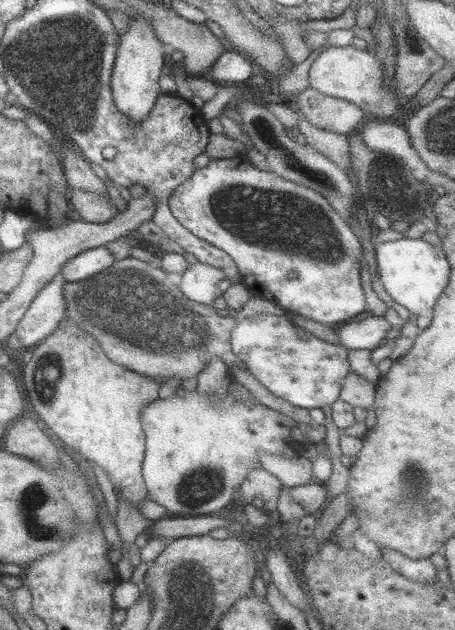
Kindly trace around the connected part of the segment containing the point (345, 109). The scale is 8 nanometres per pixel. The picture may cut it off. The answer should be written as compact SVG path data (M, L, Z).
M311 87L299 92L297 106L313 126L342 135L353 134L364 120L364 110L357 104L327 96Z

